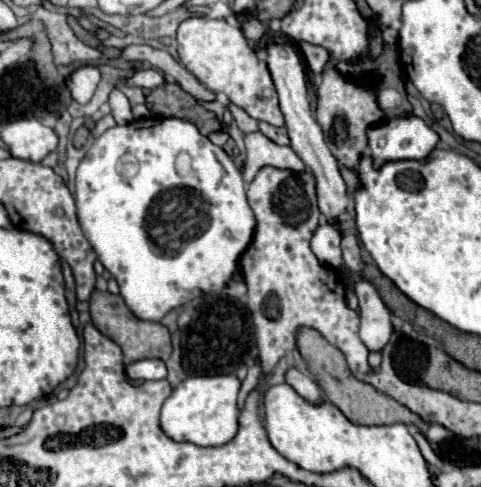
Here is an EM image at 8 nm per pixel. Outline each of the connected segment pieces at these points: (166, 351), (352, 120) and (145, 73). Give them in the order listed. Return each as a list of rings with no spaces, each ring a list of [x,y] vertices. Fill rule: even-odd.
[[[93,290],[89,306],[91,306],[91,320],[93,320],[95,328],[99,332],[103,332],[107,338],[115,340],[121,346],[123,356],[125,356],[125,364],[131,364],[131,362],[143,360],[143,358],[159,358],[163,362],[171,358],[173,348],[171,348],[169,330],[163,324],[145,322],[145,320],[135,318],[131,314],[131,310],[125,306],[125,302],[123,302],[121,296],[113,296],[109,292]]]
[[[329,60],[325,72],[323,72],[323,82],[317,88],[317,122],[323,128],[325,140],[329,150],[333,152],[333,156],[337,158],[337,162],[347,168],[347,170],[355,170],[359,158],[365,154],[365,146],[367,146],[367,126],[379,124],[383,120],[383,112],[379,110],[375,96],[371,92],[371,88],[359,86],[355,82],[349,82],[347,78],[343,78],[337,70],[335,70],[335,62]]]
[[[135,70],[131,76],[125,78],[125,86],[139,86],[139,88],[157,88],[165,82],[165,78],[157,70]]]

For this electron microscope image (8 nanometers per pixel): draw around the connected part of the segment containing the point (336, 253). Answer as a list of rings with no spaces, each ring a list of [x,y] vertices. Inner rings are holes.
[[[321,222],[321,226],[315,230],[315,236],[311,238],[311,250],[321,262],[321,266],[341,270],[343,260],[341,260],[341,234],[337,226],[331,226],[327,222]]]

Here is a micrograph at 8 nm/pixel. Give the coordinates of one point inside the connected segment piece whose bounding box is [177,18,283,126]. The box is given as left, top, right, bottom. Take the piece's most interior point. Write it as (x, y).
(215, 52)

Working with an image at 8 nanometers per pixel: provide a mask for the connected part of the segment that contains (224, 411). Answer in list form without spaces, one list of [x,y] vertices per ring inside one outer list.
[[[235,374],[221,376],[188,376],[167,398],[161,410],[161,428],[175,442],[193,442],[197,446],[227,444],[237,432],[237,396],[241,380]]]

